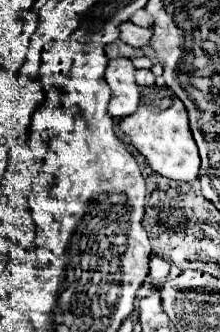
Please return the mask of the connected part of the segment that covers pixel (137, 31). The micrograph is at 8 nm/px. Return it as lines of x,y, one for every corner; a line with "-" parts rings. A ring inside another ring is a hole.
125,21
121,27
121,41
133,45
133,47
145,47
151,39
151,29
141,29
137,25
133,25
131,21

